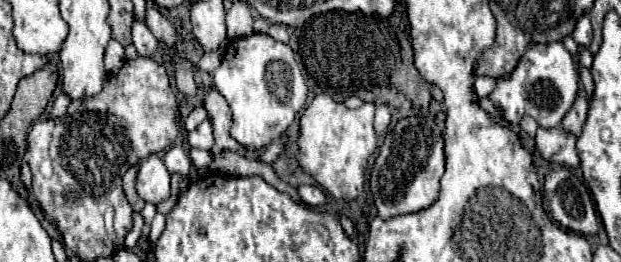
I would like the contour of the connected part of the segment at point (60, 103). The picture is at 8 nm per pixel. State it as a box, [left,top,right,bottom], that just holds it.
[51,95,71,119]

